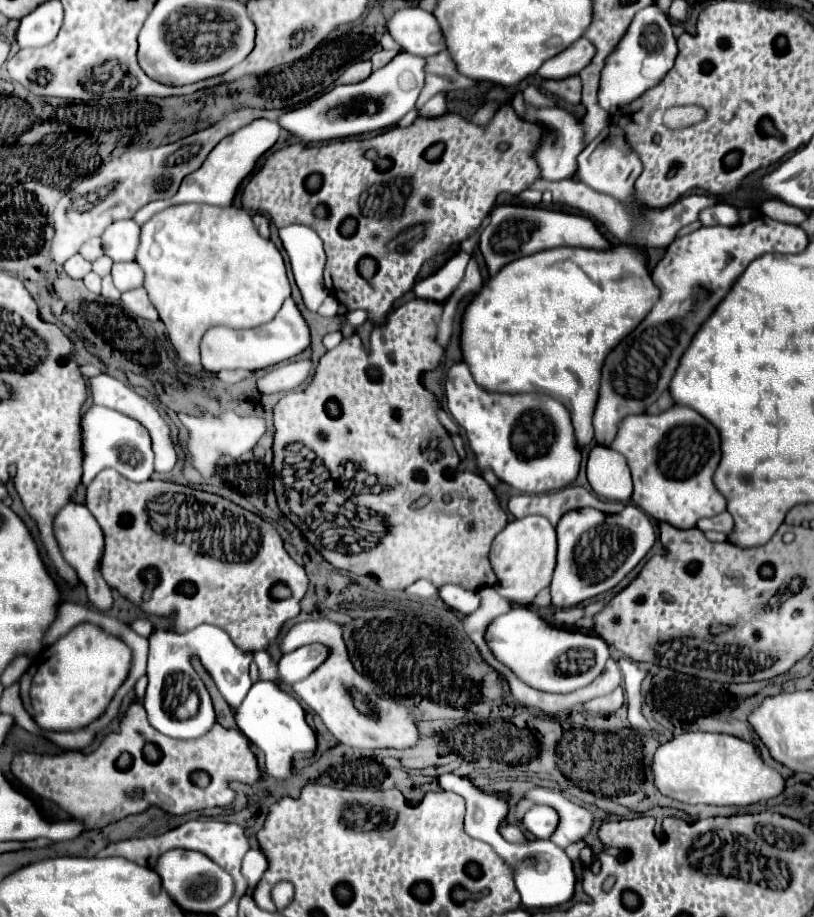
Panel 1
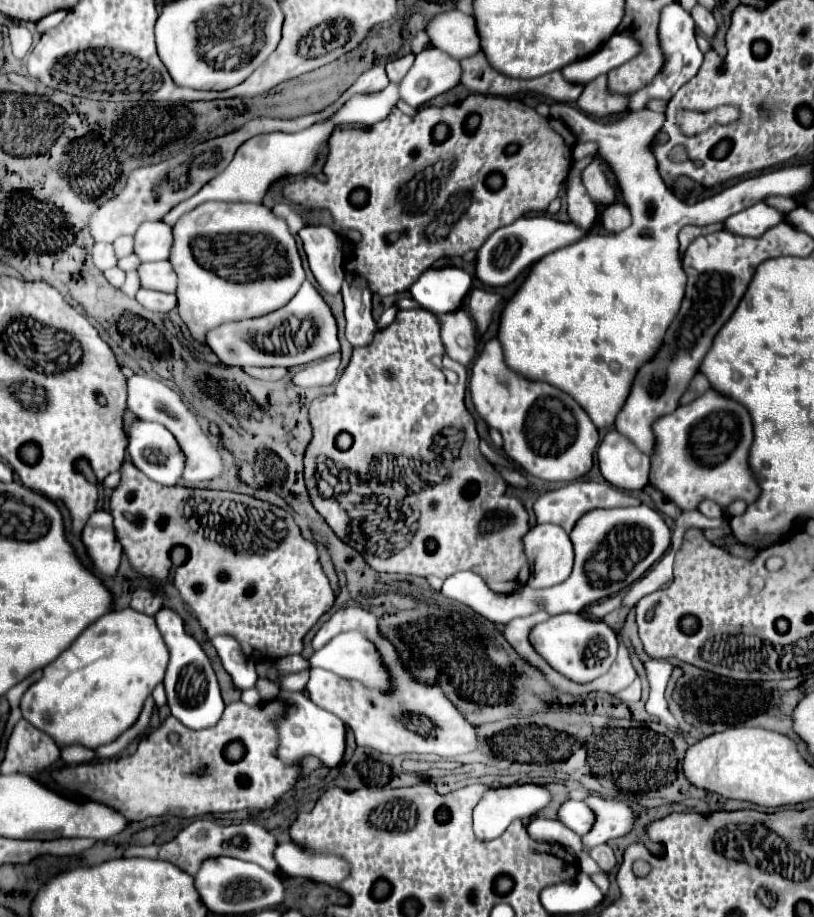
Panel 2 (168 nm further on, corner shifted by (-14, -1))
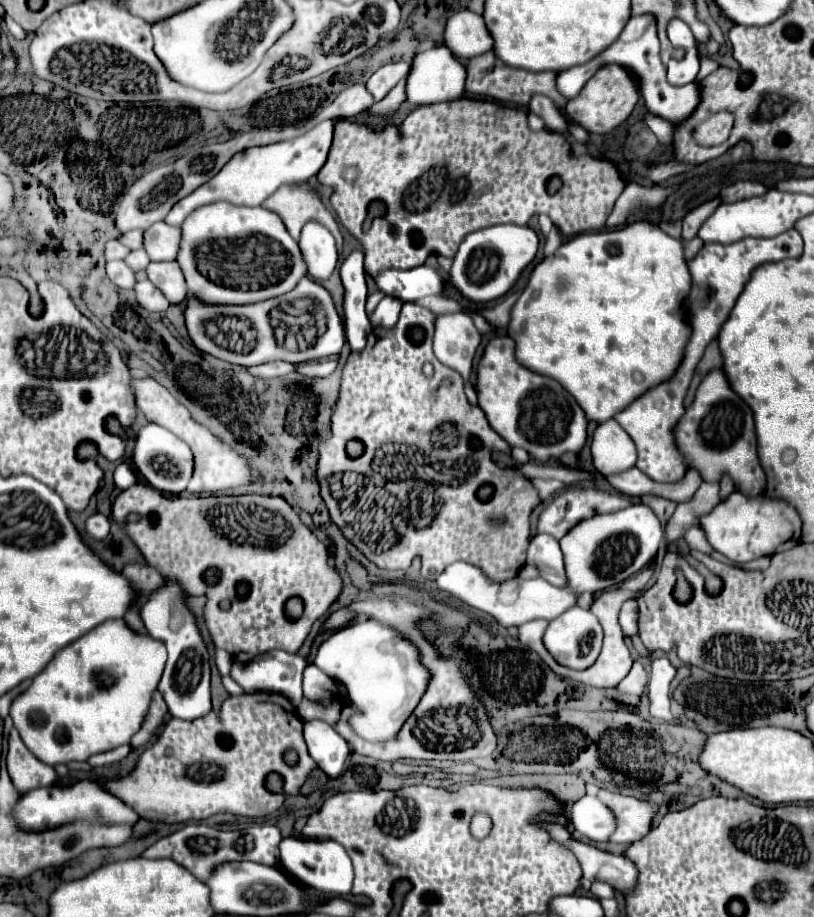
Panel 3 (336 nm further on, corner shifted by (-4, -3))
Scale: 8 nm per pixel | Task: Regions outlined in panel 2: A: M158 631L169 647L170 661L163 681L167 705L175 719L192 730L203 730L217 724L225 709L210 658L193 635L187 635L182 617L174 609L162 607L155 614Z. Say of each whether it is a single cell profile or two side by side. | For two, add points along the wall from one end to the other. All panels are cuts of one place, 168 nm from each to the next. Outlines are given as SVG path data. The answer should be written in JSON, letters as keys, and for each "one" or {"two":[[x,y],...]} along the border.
{"A":"one"}

